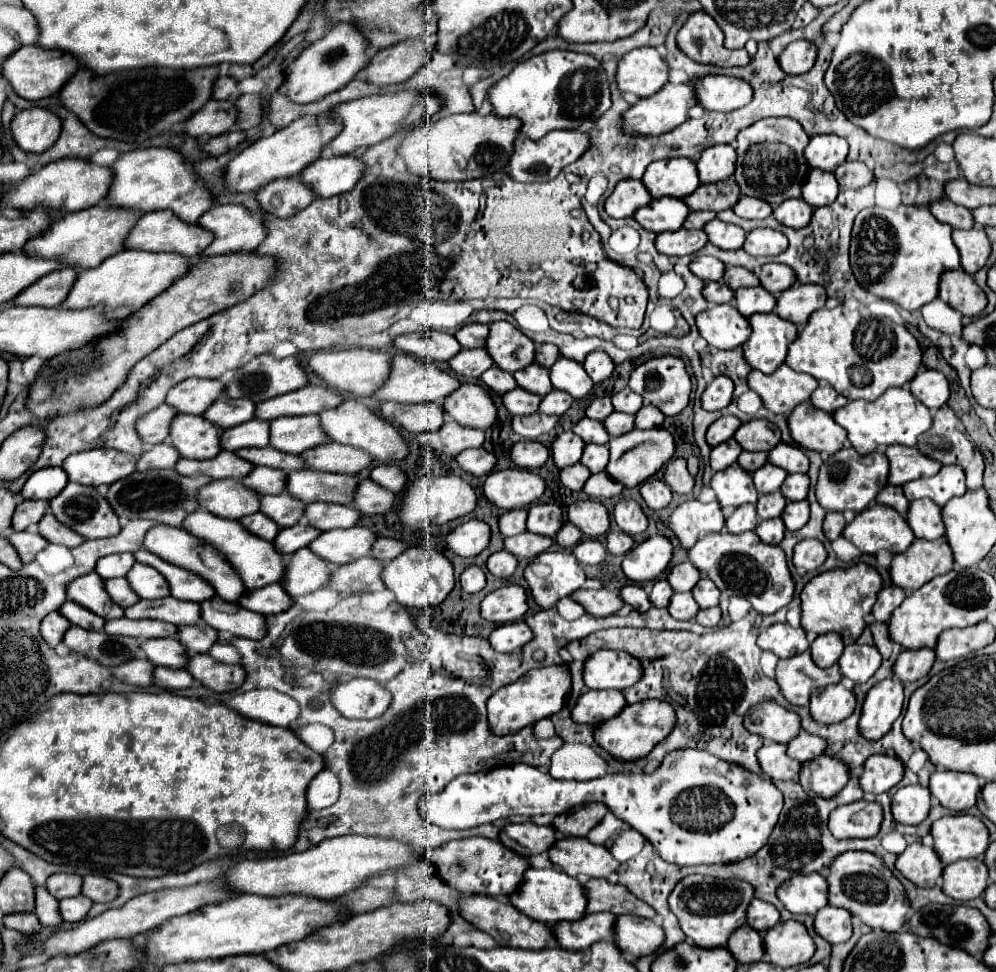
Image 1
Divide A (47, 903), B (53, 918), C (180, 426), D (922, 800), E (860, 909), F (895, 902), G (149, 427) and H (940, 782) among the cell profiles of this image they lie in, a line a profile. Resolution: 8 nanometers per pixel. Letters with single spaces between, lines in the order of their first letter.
A B
C
D
E F
G
H

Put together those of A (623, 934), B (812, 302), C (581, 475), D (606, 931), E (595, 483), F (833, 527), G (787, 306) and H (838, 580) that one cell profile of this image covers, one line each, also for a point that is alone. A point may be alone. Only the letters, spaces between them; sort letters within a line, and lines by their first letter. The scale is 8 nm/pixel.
A
B G
C
D
E
F
H

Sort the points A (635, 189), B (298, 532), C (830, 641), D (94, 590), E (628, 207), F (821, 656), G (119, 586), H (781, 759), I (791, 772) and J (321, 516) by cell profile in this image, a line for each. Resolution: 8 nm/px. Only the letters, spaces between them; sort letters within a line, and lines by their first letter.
A E
B
C F
D
G
H I
J

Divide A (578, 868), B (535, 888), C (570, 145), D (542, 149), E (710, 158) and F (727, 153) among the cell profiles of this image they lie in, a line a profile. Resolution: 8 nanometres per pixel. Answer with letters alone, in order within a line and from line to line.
A
B
C D
E F

